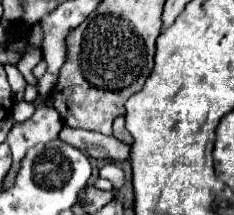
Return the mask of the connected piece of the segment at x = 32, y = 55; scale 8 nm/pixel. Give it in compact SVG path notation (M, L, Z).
M31 50L29 54L25 54L21 60L19 60L19 64L17 64L17 68L19 68L19 72L23 74L23 78L27 80L27 84L31 84L31 86L35 86L37 88L37 78L33 76L33 66L37 64L41 60L41 52L39 50Z

